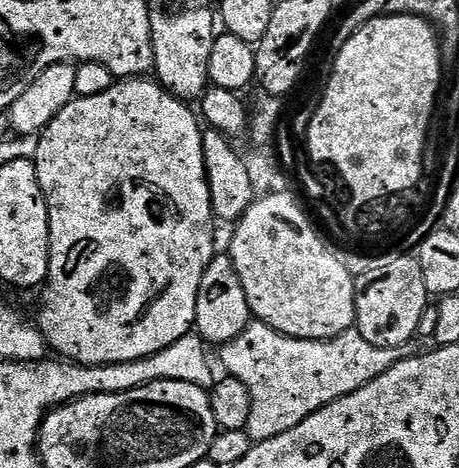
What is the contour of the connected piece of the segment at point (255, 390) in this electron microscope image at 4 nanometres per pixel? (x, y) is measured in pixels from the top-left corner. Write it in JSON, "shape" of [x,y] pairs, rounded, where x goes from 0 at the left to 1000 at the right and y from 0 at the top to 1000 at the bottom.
{"shape":[[[571,690],[540,694],[534,709],[484,739],[475,754],[488,784],[495,786],[488,791],[534,818],[547,844],[547,876],[536,919],[556,947],[584,942],[603,929],[621,929],[621,921],[647,912],[647,904],[673,895],[673,887],[682,887],[699,870],[795,827],[795,818],[821,810],[874,769],[871,748],[813,741],[813,733],[804,733],[804,724],[789,720],[771,699],[758,712],[734,716],[715,729],[667,729],[625,720]]]}

